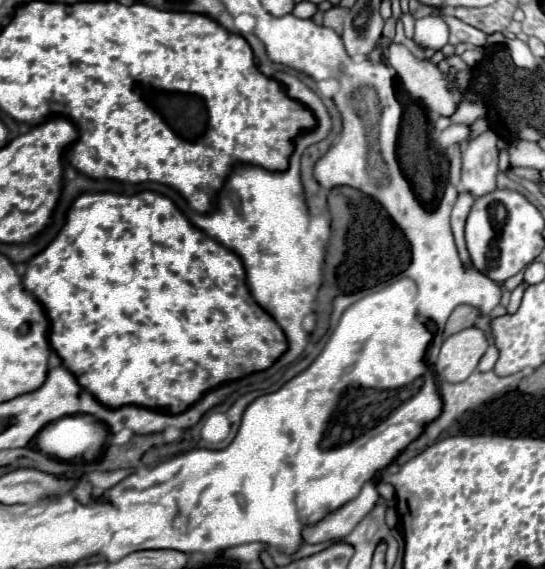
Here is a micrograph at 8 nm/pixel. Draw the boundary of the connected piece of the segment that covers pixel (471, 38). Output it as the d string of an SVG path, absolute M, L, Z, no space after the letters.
M447 16L447 26L451 30L451 36L449 36L449 44L459 44L459 42L469 42L473 46L485 46L487 42L487 34L469 26L469 24L463 24L461 20L455 20L453 16Z

